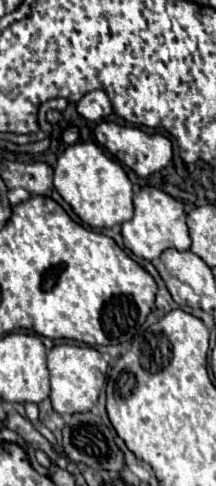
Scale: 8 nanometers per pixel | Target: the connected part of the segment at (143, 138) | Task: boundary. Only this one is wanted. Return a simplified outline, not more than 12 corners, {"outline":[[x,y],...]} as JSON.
{"outline":[[102,121],[95,139],[137,176],[169,166],[171,142]]}

